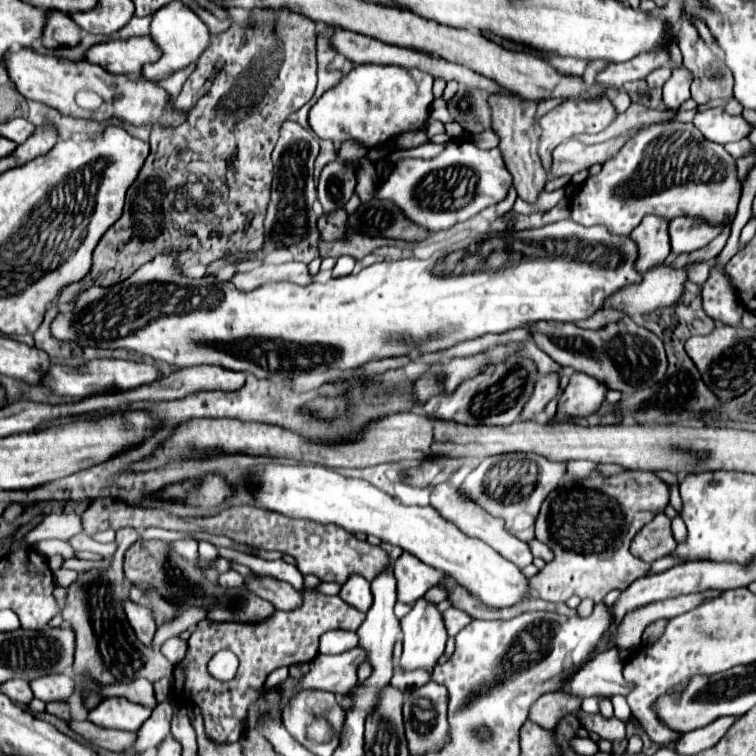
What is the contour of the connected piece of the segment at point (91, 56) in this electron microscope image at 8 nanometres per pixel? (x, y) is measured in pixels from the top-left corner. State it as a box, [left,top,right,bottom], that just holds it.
[86,35,160,75]

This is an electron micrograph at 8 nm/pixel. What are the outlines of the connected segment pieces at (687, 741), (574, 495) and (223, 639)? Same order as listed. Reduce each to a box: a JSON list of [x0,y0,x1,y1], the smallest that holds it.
[[676,717,734,755],[532,469,668,601],[182,589,364,743]]

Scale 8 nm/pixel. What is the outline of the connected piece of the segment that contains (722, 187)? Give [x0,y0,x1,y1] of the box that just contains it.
[570,123,740,235]

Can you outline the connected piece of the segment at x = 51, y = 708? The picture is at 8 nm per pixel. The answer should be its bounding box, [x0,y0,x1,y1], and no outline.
[46,701,70,719]

